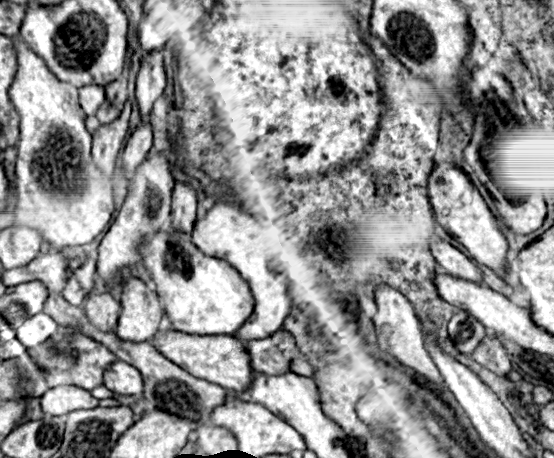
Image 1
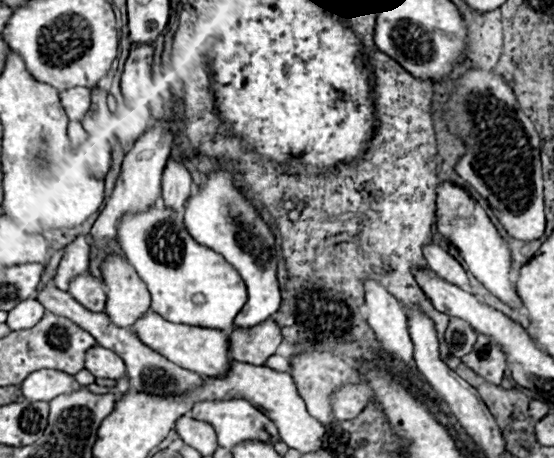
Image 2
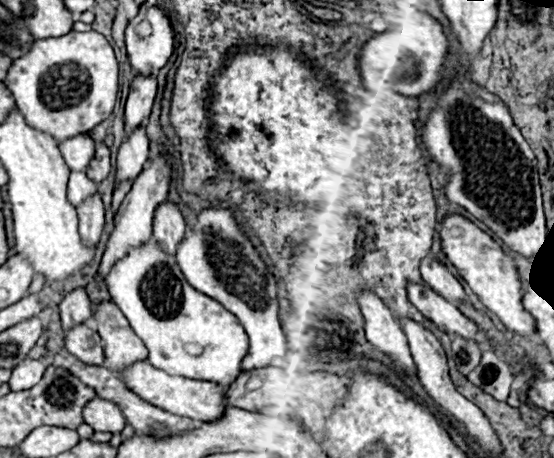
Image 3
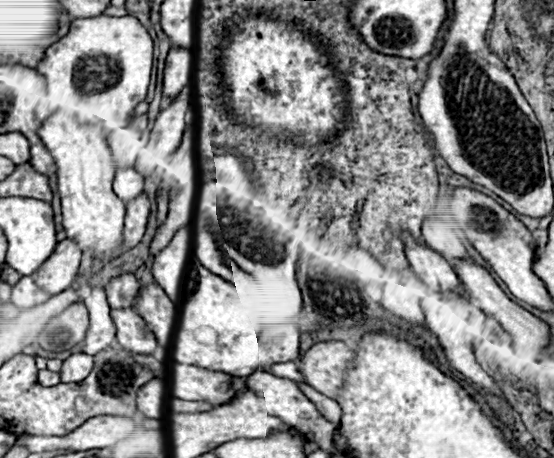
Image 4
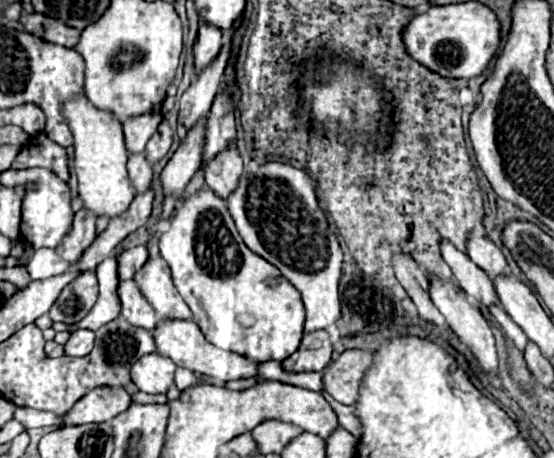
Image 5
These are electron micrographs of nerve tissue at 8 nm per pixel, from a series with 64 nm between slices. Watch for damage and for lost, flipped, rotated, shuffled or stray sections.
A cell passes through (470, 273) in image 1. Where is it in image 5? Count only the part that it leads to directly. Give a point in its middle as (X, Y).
(482, 251)

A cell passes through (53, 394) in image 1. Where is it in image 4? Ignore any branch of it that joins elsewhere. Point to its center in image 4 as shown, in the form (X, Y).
(100, 433)

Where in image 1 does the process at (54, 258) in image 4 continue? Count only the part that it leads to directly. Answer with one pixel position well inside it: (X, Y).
(17, 247)

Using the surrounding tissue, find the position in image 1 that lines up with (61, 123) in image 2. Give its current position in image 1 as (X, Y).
(78, 124)

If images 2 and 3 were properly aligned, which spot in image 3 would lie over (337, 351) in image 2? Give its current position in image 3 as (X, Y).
(343, 380)

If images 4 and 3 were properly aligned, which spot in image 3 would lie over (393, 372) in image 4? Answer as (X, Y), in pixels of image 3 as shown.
(371, 396)

